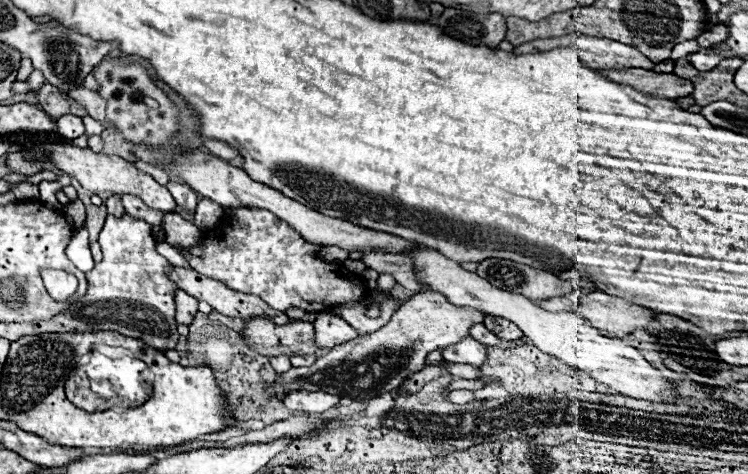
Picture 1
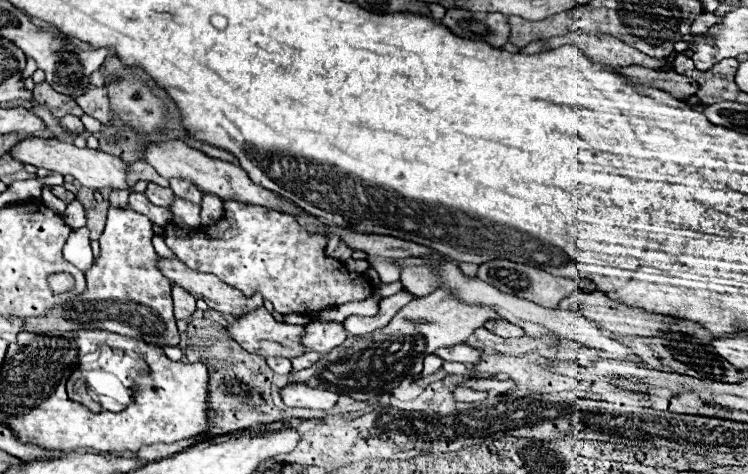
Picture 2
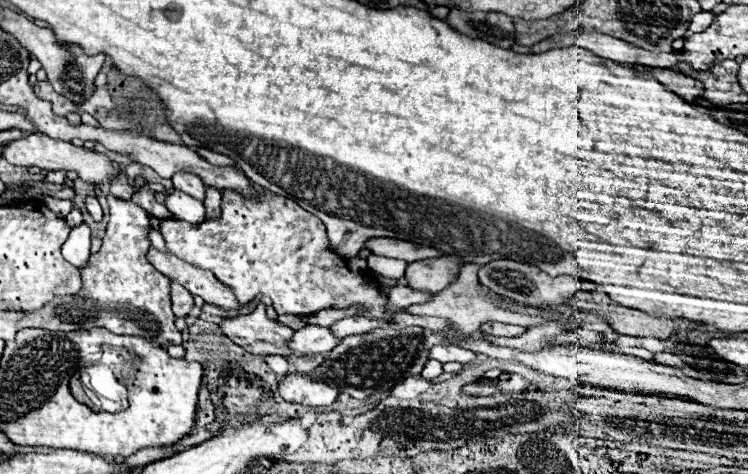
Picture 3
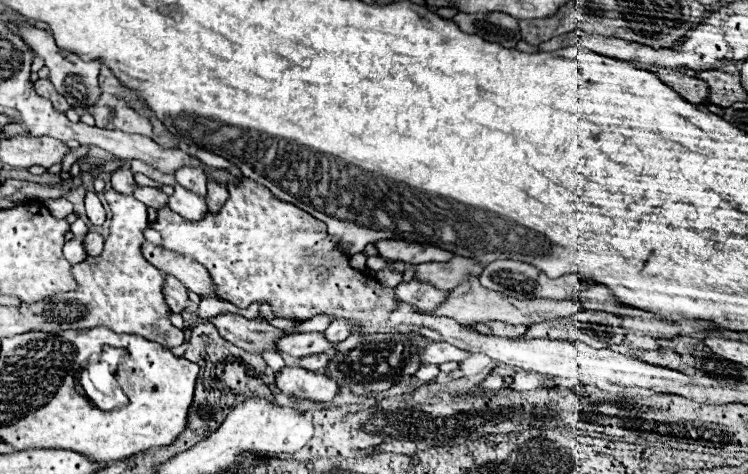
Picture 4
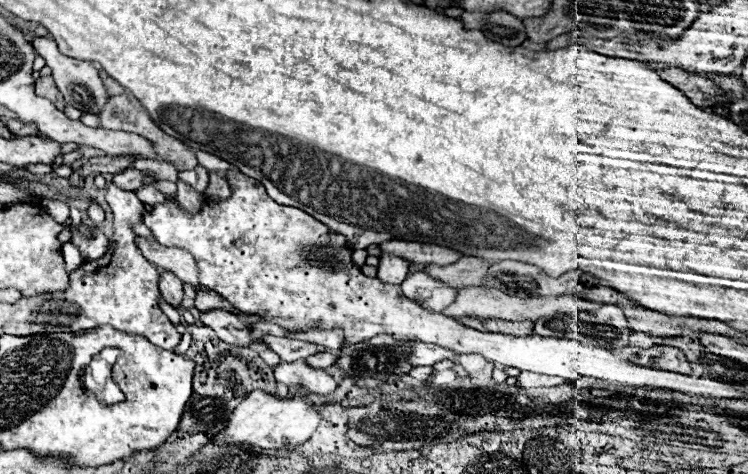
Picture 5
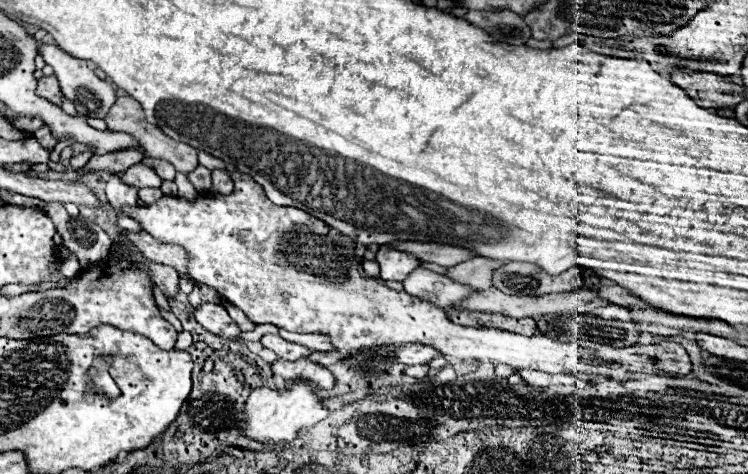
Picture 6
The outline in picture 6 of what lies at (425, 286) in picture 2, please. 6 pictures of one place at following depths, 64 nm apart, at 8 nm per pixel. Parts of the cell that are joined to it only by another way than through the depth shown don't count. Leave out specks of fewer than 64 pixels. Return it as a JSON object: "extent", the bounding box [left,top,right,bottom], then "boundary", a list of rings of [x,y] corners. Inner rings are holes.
{"extent":[446,256,504,290],"boundary":[[[474,256],[462,264],[456,264],[452,268],[446,270],[446,278],[454,280],[454,282],[460,282],[460,284],[466,284],[470,288],[476,288],[476,290],[486,290],[492,286],[492,272],[496,268],[500,268],[504,262],[496,262],[496,260],[490,260],[490,258],[480,258],[480,256]]]}

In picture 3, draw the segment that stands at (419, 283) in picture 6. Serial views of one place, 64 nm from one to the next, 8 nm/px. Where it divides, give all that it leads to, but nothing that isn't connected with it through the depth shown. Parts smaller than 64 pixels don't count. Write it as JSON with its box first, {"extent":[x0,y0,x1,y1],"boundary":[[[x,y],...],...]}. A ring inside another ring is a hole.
{"extent":[386,286,434,316],"boundary":[[[394,286],[390,296],[388,296],[388,304],[386,304],[386,316],[394,314],[394,312],[400,312],[412,304],[422,304],[422,302],[428,302],[432,300],[434,294],[430,292],[416,292],[408,286]]]}

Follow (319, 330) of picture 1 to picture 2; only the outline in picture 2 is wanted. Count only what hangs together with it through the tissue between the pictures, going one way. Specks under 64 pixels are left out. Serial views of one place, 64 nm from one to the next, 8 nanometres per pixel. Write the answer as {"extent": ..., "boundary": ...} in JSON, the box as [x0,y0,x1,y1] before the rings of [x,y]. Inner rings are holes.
{"extent":[302,322,350,352],"boundary":[[[310,322],[306,326],[306,336],[302,344],[314,352],[330,352],[338,344],[342,344],[350,334],[346,332],[342,322]]]}

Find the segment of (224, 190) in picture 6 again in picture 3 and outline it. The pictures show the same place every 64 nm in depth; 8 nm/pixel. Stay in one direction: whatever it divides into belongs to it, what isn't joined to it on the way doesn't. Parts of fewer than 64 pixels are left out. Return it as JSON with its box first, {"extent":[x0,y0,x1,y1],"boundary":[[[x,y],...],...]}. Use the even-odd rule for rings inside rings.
{"extent":[204,188,222,218],"boundary":[[[208,188],[206,198],[204,198],[206,218],[218,218],[220,216],[220,204],[222,204],[222,192],[218,192],[216,188]]]}

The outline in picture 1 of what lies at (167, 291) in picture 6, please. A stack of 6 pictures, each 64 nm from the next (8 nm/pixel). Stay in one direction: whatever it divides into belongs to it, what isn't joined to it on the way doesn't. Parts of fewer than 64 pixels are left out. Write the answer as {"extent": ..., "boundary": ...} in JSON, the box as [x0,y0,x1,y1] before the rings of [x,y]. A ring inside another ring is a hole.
{"extent":[176,290,198,326],"boundary":[[[176,290],[176,322],[190,326],[196,312],[198,312],[198,300],[194,300],[182,290]]]}

